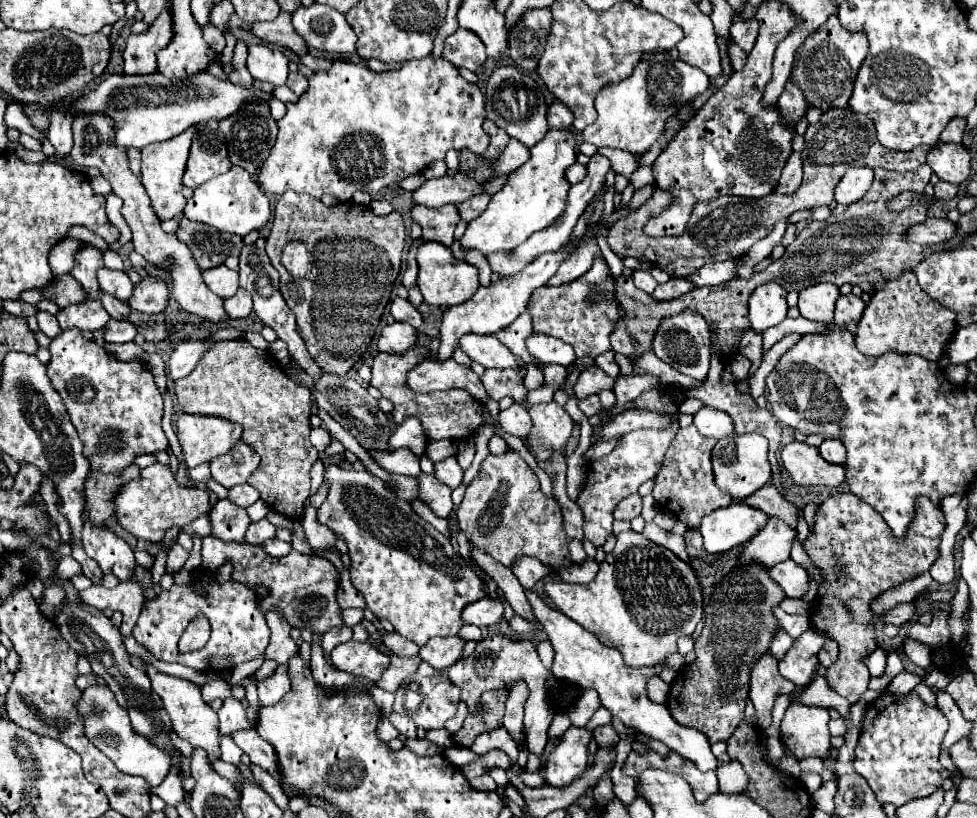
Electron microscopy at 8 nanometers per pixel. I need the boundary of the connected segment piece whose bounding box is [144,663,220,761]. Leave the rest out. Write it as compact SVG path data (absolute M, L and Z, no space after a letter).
M144 663L146 665L146 675L152 683L152 689L160 695L162 705L166 709L166 713L172 719L172 727L176 729L176 733L186 739L188 743L192 743L192 747L202 747L208 751L208 759L216 759L220 757L220 735L218 735L218 715L208 707L208 703L202 699L200 693L200 685L188 681L188 679L180 679L180 677L172 677L166 673L160 673L154 665Z

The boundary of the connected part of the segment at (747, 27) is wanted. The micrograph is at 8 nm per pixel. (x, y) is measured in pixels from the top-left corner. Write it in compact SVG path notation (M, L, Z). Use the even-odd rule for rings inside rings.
M754 19L750 21L732 21L732 27L730 27L730 33L732 33L732 39L736 45L740 45L740 49L748 55L754 47L754 41L758 37L758 23Z

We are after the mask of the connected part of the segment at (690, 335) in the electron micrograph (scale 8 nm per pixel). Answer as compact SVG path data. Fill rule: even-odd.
M692 311L674 315L674 317L666 317L662 321L660 329L656 331L652 351L656 353L656 357L660 357L664 363L674 367L676 371L680 371L692 379L704 381L704 377L708 375L708 369L710 369L710 359L712 359L710 333L708 333L706 321L698 313L692 313Z

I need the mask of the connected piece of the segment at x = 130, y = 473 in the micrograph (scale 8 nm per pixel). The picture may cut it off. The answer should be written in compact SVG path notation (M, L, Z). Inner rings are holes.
M132 463L128 465L128 469L120 471L118 475L106 475L106 473L98 473L92 471L92 475L87 475L85 482L85 508L89 511L89 517L93 525L99 525L108 519L110 515L114 515L114 503L112 503L112 495L116 495L124 483L138 479L140 469Z

